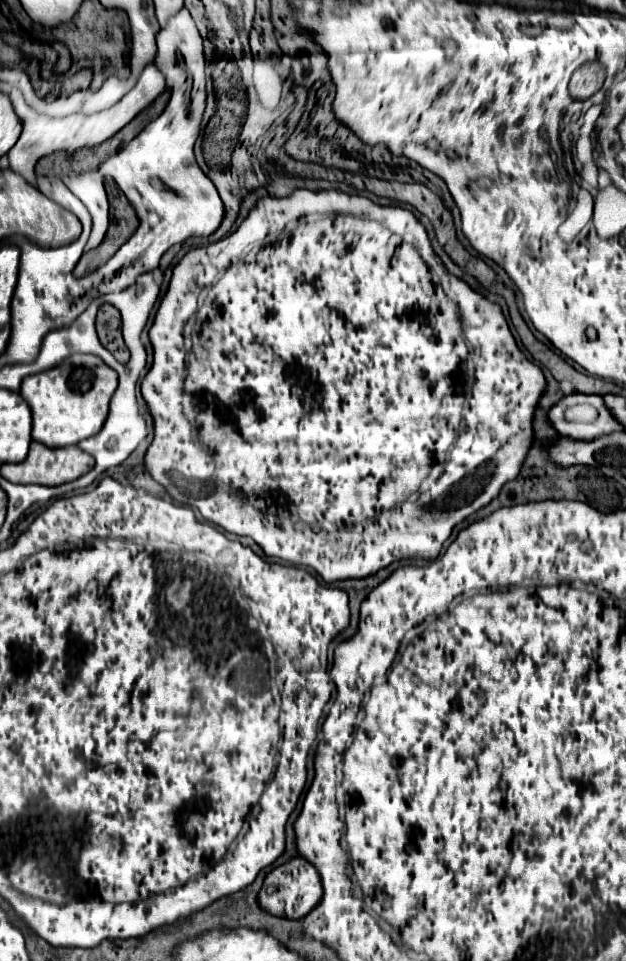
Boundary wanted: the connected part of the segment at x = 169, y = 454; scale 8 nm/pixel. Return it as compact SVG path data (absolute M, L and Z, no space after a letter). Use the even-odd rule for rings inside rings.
M299 190L299 194L291 194L287 198L275 198L275 196L265 196L261 198L255 208L247 214L247 218L241 222L241 226L229 234L226 238L210 244L208 246L198 247L189 251L180 262L175 265L173 268L172 277L169 283L169 287L165 295L163 296L159 309L157 310L157 316L155 316L155 322L149 330L149 340L153 344L153 366L151 370L147 372L147 376L143 378L141 382L141 394L143 394L143 400L147 404L147 410L153 418L153 432L155 432L155 438L151 442L151 446L147 448L147 454L145 454L145 468L147 472L151 474L151 478L155 482L159 482L167 492L169 496L175 500L175 502L181 502L181 504L189 504L193 508L197 508L201 512L201 516L207 520L207 522L213 522L217 526L221 526L223 530L227 532L233 532L233 534L239 534L239 536L251 536L267 556L271 558L277 558L277 560L283 560L291 565L307 568L309 570L315 570L315 572L325 580L325 582L335 582L335 580L347 580L347 578L365 578L365 576L371 576L375 572L379 572L381 568L387 568L391 562L399 562L403 558L425 558L425 560L435 560L443 542L451 536L451 530L463 522L467 516L471 516L473 512L477 512L479 508L487 506L497 494L499 490L503 488L503 484L511 482L513 478L517 478L531 446L533 446L533 414L535 414L535 408L539 404L539 398L547 386L547 380L545 380L545 374L543 370L533 364L525 352L517 346L509 326L507 326L507 320L503 316L503 310L497 302L491 302L489 298L485 298L483 294L475 292L466 282L458 279L457 277L449 274L445 267L443 266L440 258L434 253L430 239L425 228L421 223L413 216L413 213L405 208L393 207L393 206L382 206L377 205L363 196L349 196L341 190L321 190L321 192L311 192L311 190ZM404 234L414 234L414 243L411 244L411 240L403 238ZM423 260L430 266L434 267L434 271L438 269L438 276L440 278L437 280L437 276L429 270L429 266L423 262ZM203 287L208 287L209 294L203 295L201 289ZM188 328L193 328L191 332L191 340L193 340L193 346L188 347L185 344L185 334ZM205 350L229 350L229 354L219 354L219 372L217 372L217 354L209 354L209 382L211 382L211 388L215 394L215 400L217 400L217 408L207 408L207 406L201 406L197 408L197 416L195 412L195 406L183 406L183 382L185 382L185 376L187 376L187 362L185 362L185 356L187 352L191 352L191 358L199 358L205 362ZM469 350L473 354L473 362L475 362L475 384L473 384L473 398L471 398L471 404L465 408L465 396L461 394L461 388L459 388L459 380L461 380L461 364L467 360L469 356ZM479 466L485 466L485 472L477 472Z

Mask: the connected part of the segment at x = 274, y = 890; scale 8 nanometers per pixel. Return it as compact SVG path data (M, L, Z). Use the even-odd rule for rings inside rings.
M293 856L291 860L273 868L265 876L257 900L259 900L259 906L273 916L279 916L279 918L285 916L291 920L299 920L317 906L321 894L323 894L323 890L321 890L321 878L319 878L317 870L305 858Z

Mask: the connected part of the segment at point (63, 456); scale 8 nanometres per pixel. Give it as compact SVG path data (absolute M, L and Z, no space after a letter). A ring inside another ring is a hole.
M31 442L29 448L29 456L19 462L19 464L3 464L1 466L1 474L5 480L13 482L13 484L43 484L43 486L59 486L65 482L71 482L79 476L83 476L85 472L89 472L93 468L93 458L83 452L79 446L65 446L65 448L47 448L39 442Z

